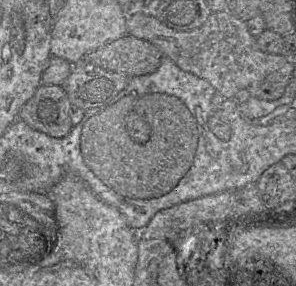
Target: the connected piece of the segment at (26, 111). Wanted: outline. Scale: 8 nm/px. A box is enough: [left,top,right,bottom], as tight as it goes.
[17,84,73,138]

